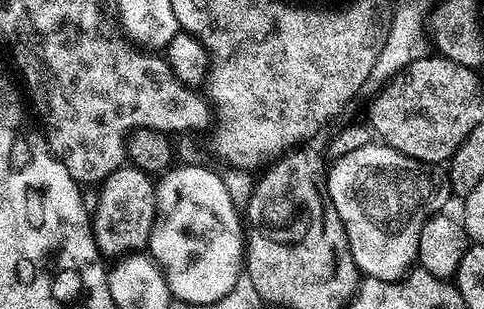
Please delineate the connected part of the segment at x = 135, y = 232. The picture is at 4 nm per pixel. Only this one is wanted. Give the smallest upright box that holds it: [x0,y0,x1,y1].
[91,163,155,259]

